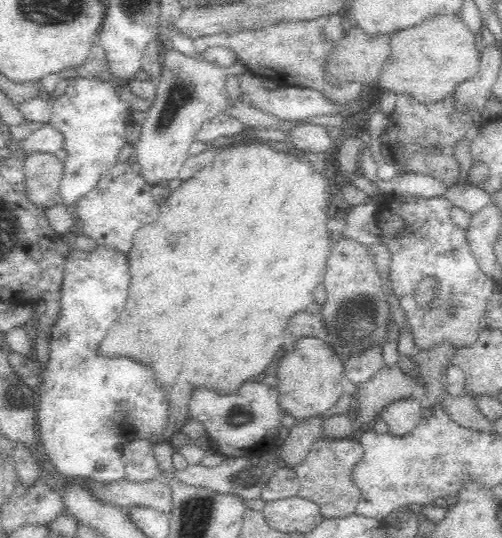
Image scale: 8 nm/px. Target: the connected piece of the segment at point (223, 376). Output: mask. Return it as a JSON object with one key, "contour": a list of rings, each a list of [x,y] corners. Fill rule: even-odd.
{"contour":[[[254,141],[253,144],[244,145],[243,142],[235,145],[228,145],[220,148],[213,156],[211,162],[198,171],[193,177],[182,181],[179,187],[170,191],[168,199],[160,205],[160,217],[156,223],[137,229],[132,239],[132,247],[127,253],[126,267],[130,275],[130,287],[128,287],[128,301],[124,305],[115,321],[108,329],[108,335],[99,343],[96,356],[108,357],[108,359],[118,359],[118,357],[128,357],[138,365],[144,365],[150,371],[150,377],[154,383],[166,393],[168,397],[168,421],[163,429],[148,433],[148,442],[151,449],[155,445],[166,441],[174,452],[178,453],[175,446],[174,437],[182,432],[182,427],[192,419],[192,395],[194,391],[210,391],[219,397],[230,397],[245,383],[252,382],[258,375],[268,370],[268,365],[272,363],[274,355],[283,347],[282,337],[284,327],[290,317],[294,314],[307,311],[306,307],[314,305],[313,291],[323,283],[326,275],[327,261],[332,246],[332,237],[327,231],[328,219],[325,205],[329,198],[331,183],[323,174],[323,170],[314,167],[310,163],[302,165],[294,157],[288,155],[278,155],[276,150]]]}

